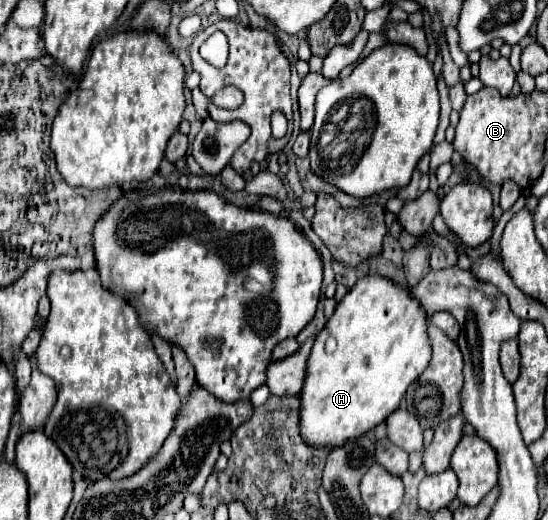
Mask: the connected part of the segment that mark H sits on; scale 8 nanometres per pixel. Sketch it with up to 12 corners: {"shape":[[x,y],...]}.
{"shape":[[379,275],[307,359],[299,433],[341,447],[431,361],[427,319]]}

